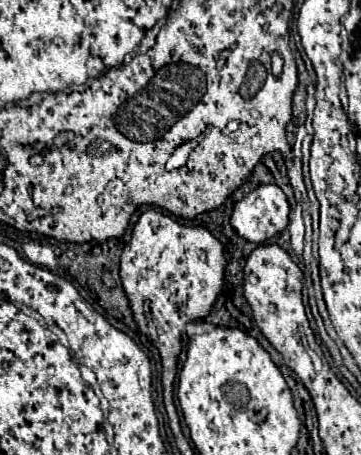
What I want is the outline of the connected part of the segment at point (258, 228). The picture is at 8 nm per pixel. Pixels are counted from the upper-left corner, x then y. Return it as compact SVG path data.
M263 184L239 200L231 226L249 242L261 244L287 226L289 202L277 184Z

